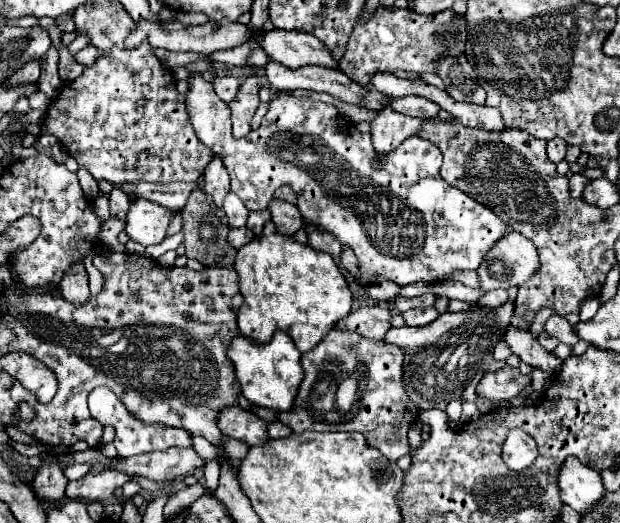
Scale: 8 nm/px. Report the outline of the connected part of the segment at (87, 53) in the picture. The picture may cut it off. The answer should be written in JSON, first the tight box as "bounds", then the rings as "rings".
{"bounds":[75,46,99,66],"rings":[[[87,46],[87,48],[83,48],[83,50],[75,56],[75,60],[77,60],[79,64],[83,64],[83,66],[91,66],[97,56],[99,56],[99,52],[97,52],[93,46]]]}

